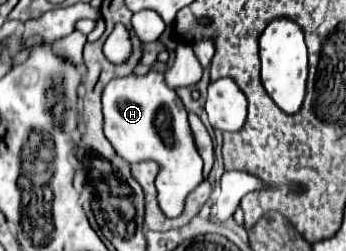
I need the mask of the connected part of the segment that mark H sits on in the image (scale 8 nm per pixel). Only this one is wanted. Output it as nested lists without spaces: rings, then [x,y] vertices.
[[[150,70],[144,76],[130,74],[110,80],[102,92],[102,108],[104,134],[118,156],[122,156],[130,164],[154,160],[162,166],[160,174],[156,176],[158,204],[168,218],[176,218],[184,208],[186,196],[200,182],[204,182],[202,158],[194,146],[188,128],[188,112],[178,94],[168,88],[164,74]]]

